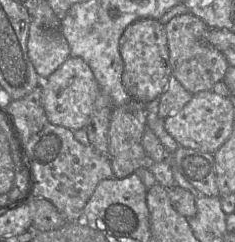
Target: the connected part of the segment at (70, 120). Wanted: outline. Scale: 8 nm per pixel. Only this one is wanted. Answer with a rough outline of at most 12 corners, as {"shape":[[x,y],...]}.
{"shape":[[70,56],[42,80],[49,122],[86,128],[102,92],[88,64]]}

